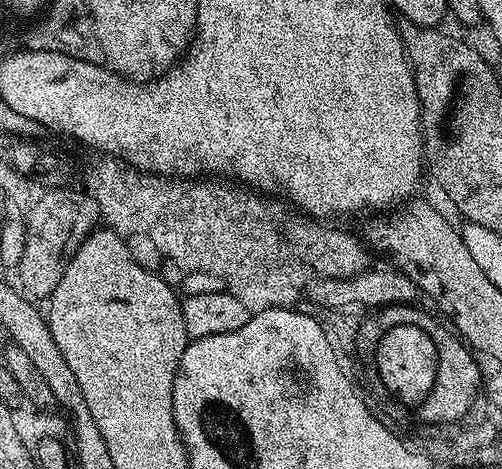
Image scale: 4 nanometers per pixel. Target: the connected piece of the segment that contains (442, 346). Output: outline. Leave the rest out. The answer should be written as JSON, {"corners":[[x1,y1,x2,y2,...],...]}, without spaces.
{"corners":[[431,314,427,318,421,318,421,322,425,322,429,330,433,330,431,340,437,349,437,385,431,388,431,392,425,398,423,409,420,411,421,418,429,428,460,423,464,419,461,417,472,408,473,401,477,398,477,389,480,386,482,389,483,374,481,378,481,370,473,359,474,351,444,321,441,323]]}

